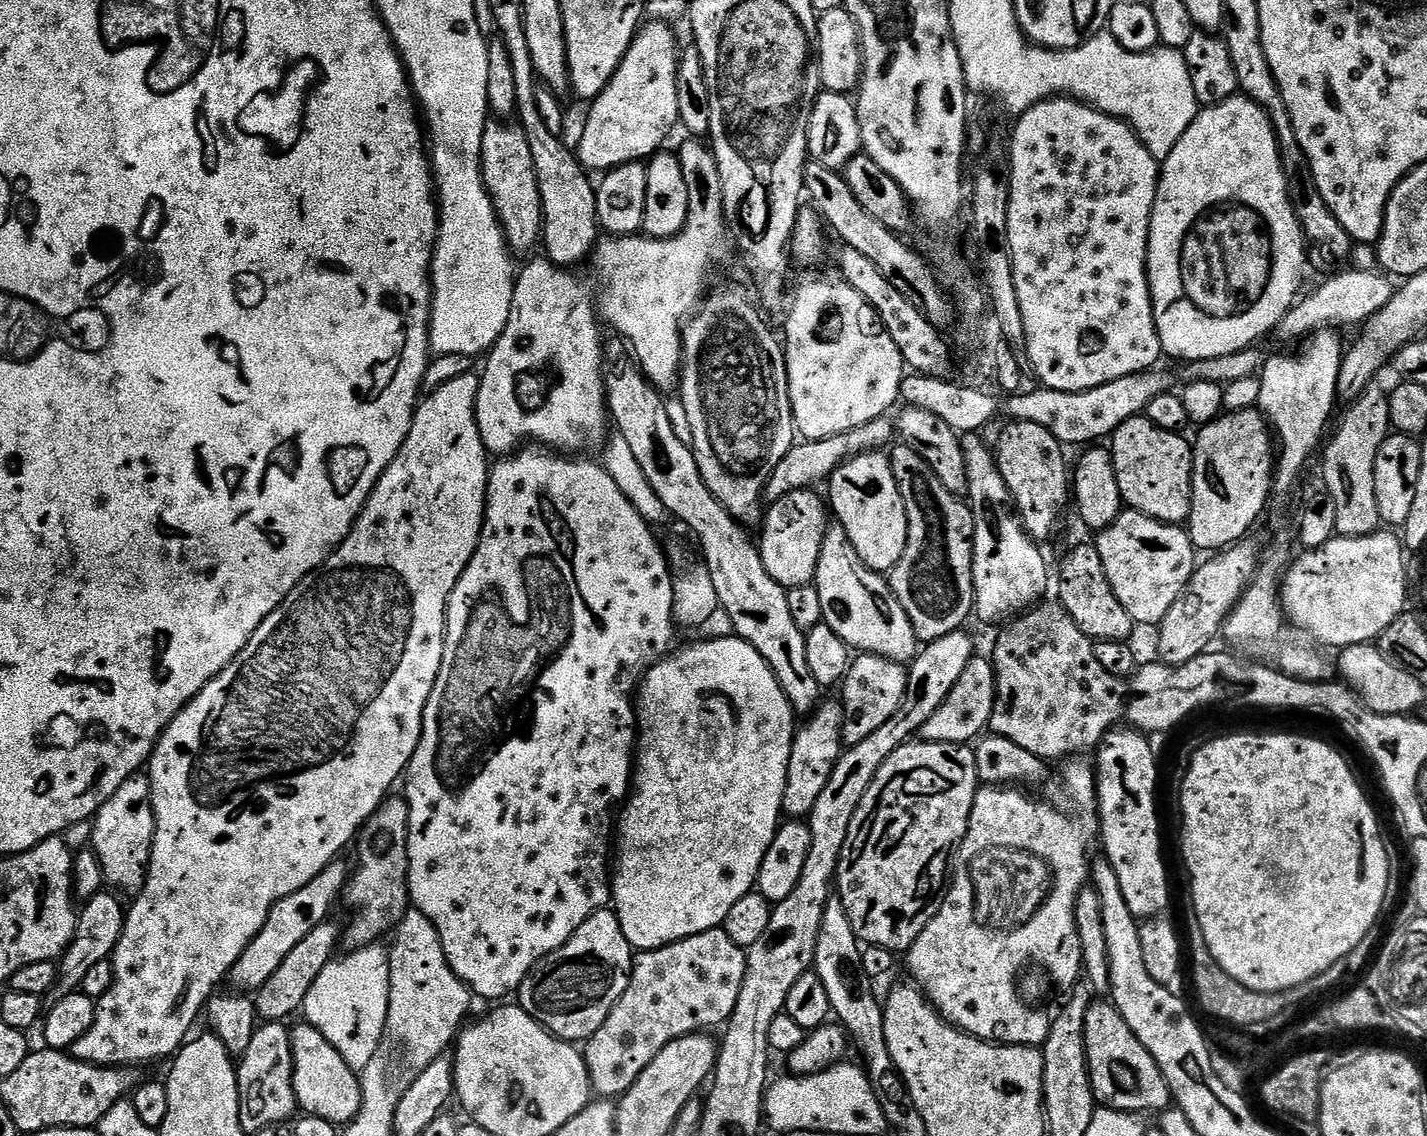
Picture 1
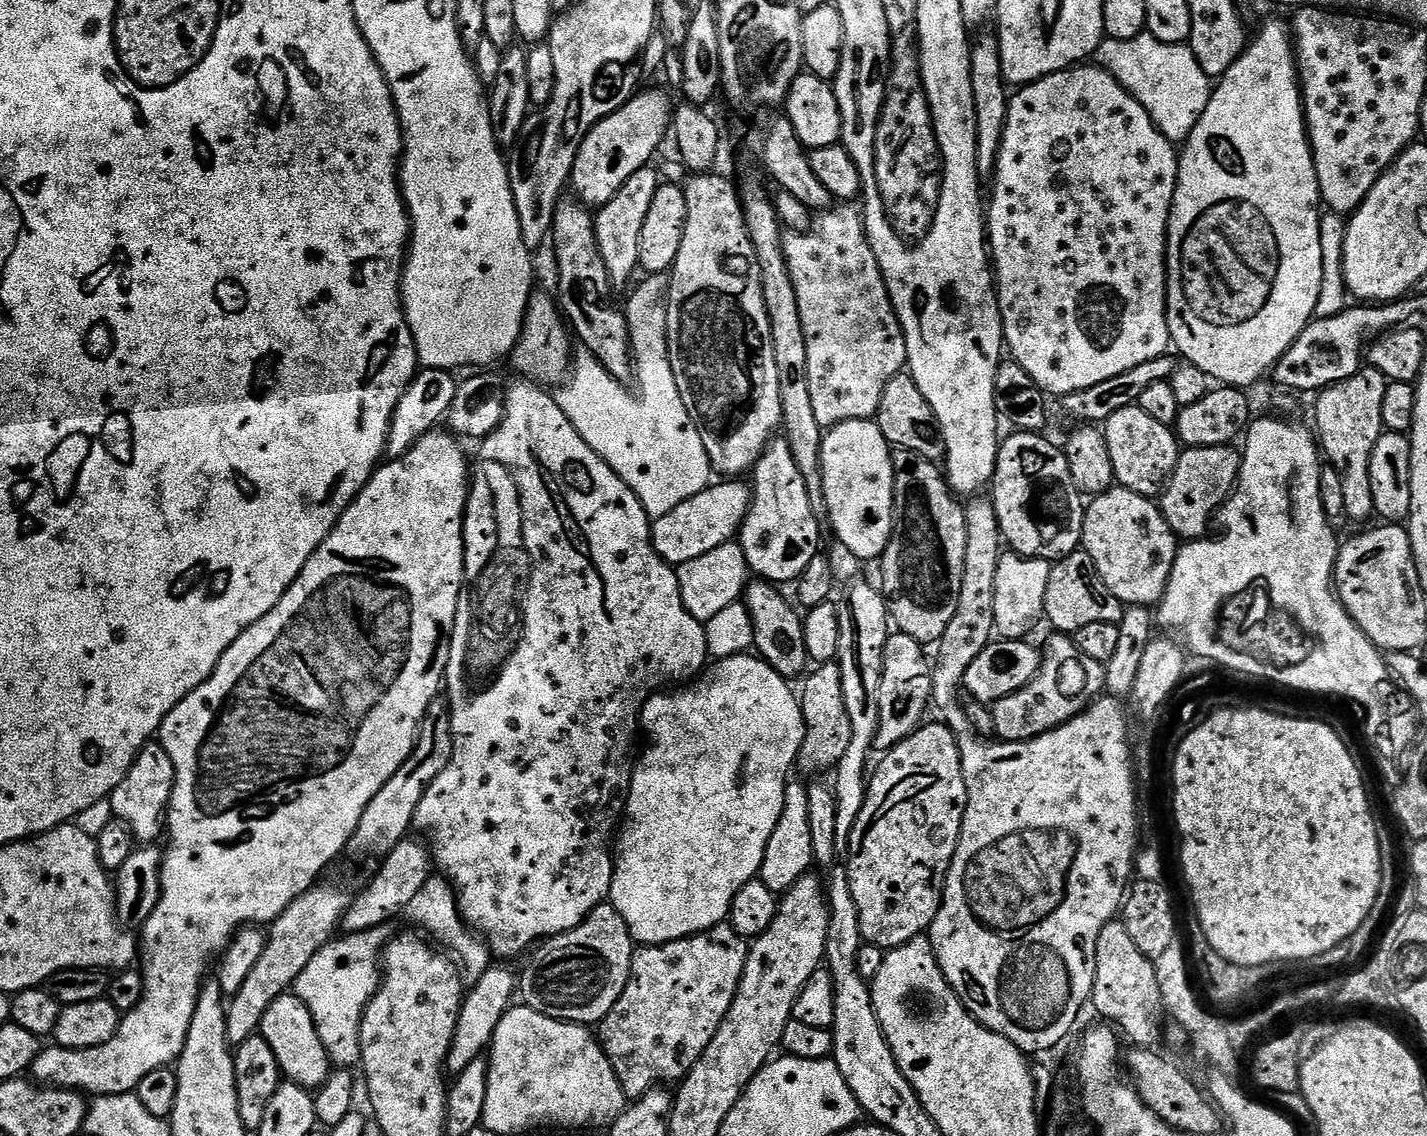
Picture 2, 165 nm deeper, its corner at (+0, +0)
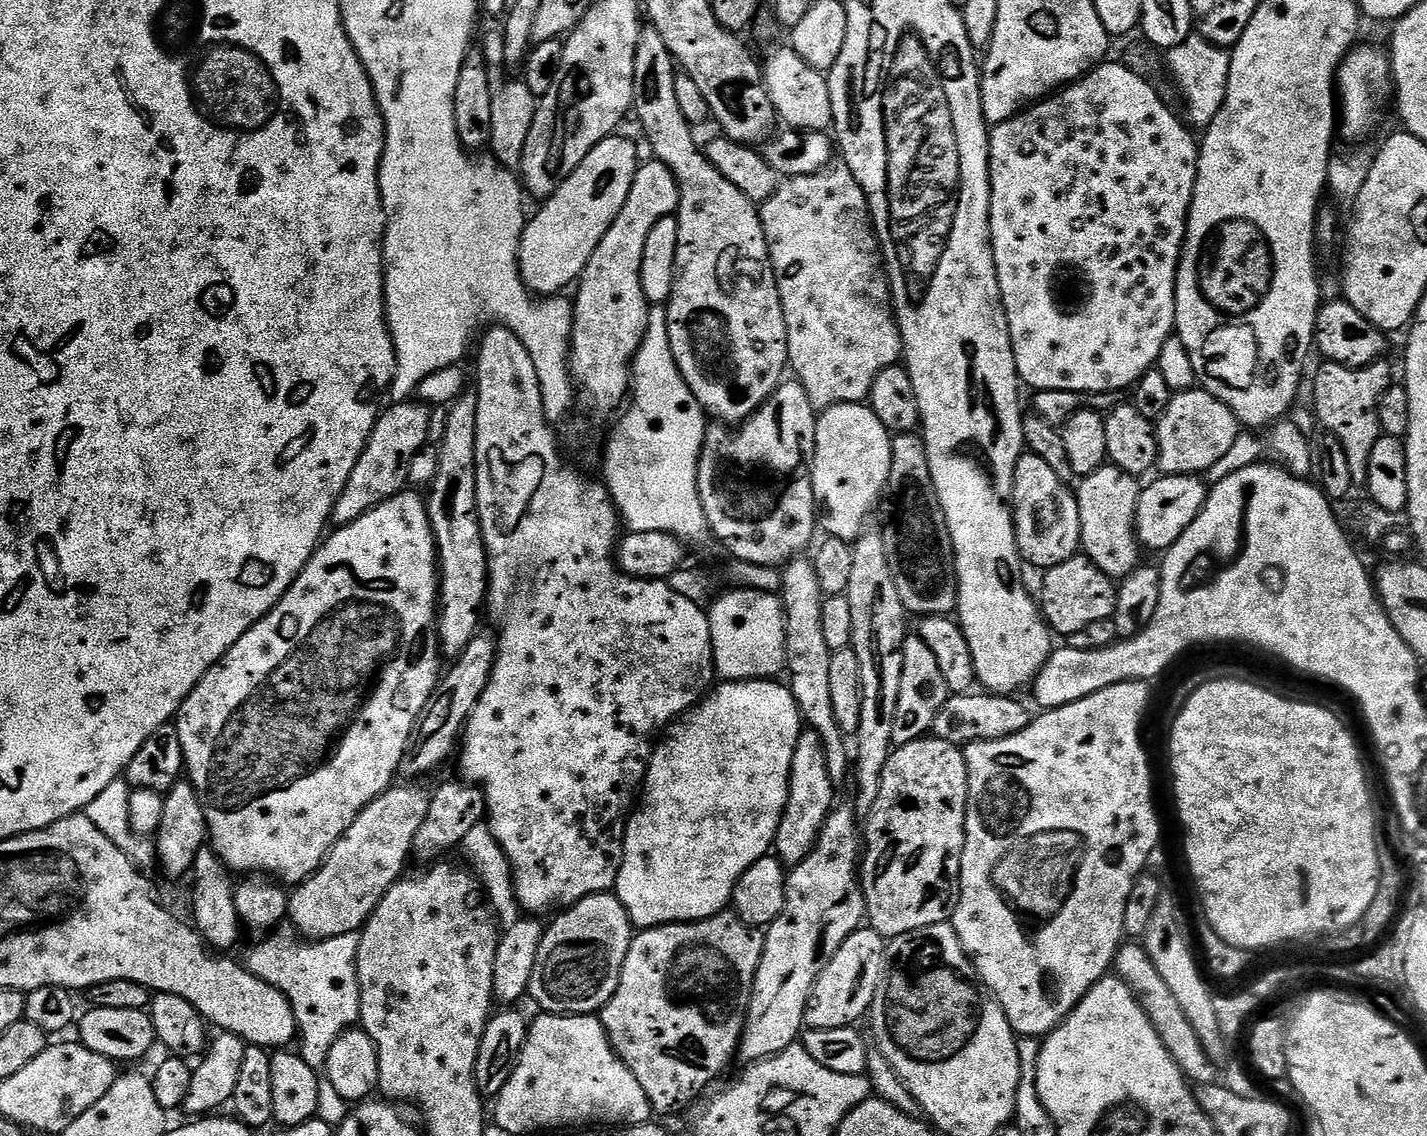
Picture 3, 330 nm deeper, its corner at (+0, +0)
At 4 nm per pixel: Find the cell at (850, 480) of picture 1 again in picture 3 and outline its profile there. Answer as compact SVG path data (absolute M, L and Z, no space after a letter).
M867 403L839 404L825 408L816 421L816 449L810 461L812 489L819 508L818 524L827 535L852 542L865 531L864 523L872 511L877 511L886 482L890 478L892 436L888 428L878 422Z

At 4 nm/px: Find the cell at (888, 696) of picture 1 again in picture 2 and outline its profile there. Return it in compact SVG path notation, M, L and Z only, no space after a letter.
M896 630L891 633L884 651L884 673L882 674L882 702L880 703L880 725L874 738L874 749L877 753L887 754L894 745L902 743L907 736L913 736L925 719L924 711L929 710L932 699L932 670L930 660L924 657L925 645L919 644L904 632Z

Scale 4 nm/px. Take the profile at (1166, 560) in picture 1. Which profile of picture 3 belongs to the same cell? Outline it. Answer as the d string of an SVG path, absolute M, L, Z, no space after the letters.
M1108 462L1094 474L1083 477L1079 484L1076 501L1080 511L1080 547L1083 555L1092 560L1094 566L1098 566L1098 570L1102 570L1110 577L1129 576L1141 563L1142 545L1136 539L1136 503L1142 491L1141 481Z

